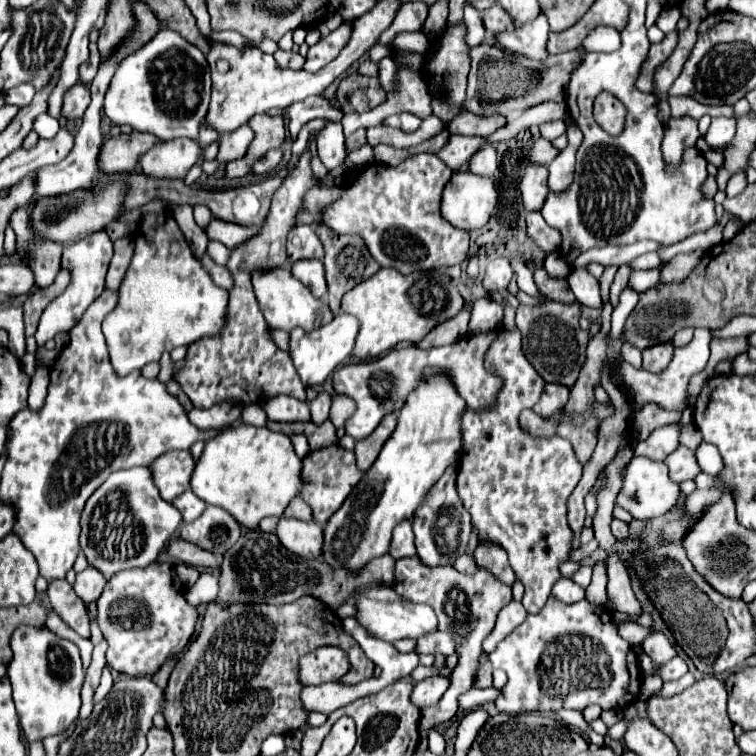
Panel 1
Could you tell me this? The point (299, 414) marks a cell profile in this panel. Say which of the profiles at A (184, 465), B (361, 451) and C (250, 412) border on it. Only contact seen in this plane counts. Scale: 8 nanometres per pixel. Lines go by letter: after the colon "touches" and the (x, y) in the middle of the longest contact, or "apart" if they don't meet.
A: apart
B: apart
C: touches (265, 411)

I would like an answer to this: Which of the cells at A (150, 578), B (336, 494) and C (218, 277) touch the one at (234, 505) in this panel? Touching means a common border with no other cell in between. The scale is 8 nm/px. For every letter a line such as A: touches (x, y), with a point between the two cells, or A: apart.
A: apart
B: touches (302, 477)
C: apart

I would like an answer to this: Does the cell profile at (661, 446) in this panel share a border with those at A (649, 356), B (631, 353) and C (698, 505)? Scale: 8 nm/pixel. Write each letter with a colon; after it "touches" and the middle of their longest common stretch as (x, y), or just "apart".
A: apart
B: apart
C: apart

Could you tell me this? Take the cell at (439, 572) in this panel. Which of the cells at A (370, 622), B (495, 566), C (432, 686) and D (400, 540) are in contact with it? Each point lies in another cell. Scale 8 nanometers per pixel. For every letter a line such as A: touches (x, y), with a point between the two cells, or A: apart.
A: touches (418, 603)
B: touches (494, 574)
C: touches (439, 697)
D: touches (405, 557)

